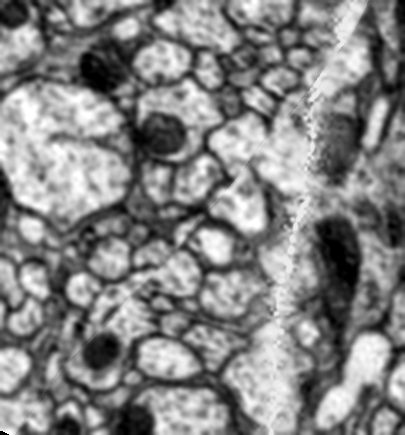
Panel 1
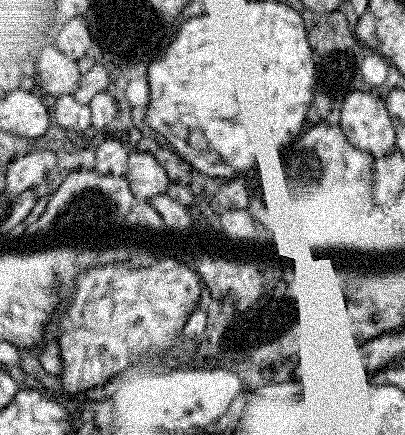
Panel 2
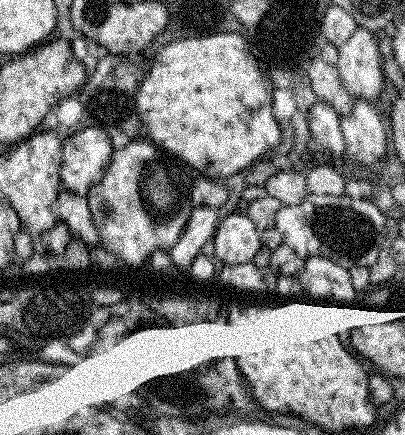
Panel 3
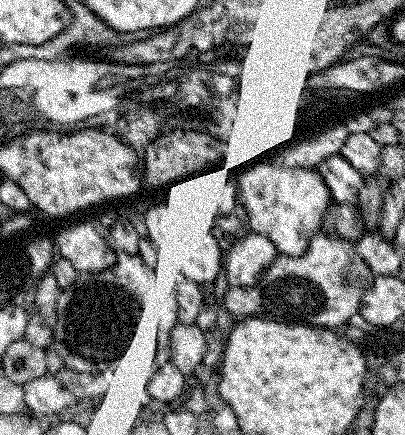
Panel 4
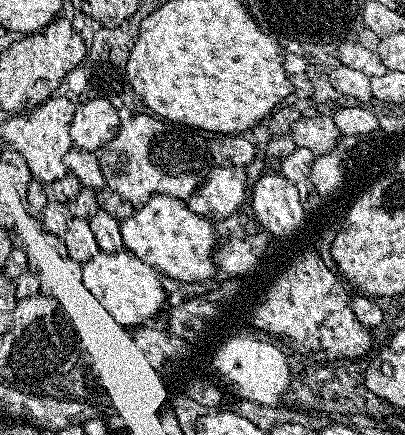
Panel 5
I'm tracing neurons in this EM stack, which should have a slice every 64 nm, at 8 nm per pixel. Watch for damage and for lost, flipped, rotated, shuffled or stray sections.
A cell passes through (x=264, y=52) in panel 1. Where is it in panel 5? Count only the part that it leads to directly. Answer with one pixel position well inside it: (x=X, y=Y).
(x=54, y=220)

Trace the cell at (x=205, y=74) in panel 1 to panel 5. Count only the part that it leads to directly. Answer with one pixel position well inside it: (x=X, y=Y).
(x=84, y=164)

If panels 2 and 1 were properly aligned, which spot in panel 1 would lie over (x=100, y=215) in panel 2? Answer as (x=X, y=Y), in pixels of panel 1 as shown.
(x=104, y=340)

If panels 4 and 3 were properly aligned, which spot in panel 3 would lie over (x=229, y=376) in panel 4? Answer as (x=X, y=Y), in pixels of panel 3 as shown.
(x=259, y=143)

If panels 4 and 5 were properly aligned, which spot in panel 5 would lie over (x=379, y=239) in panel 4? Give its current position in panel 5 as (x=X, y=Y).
(x=84, y=179)

